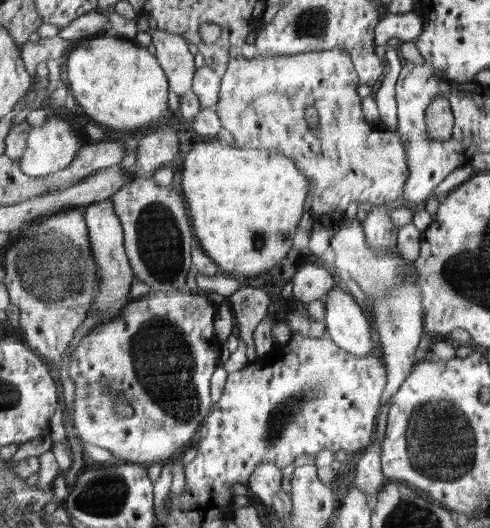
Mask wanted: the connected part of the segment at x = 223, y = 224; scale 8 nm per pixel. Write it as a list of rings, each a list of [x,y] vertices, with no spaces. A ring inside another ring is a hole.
[[[210,139],[200,144],[195,141],[182,166],[181,186],[188,204],[188,218],[200,246],[218,262],[222,270],[256,276],[274,268],[288,256],[299,231],[298,224],[304,217],[304,205],[309,198],[310,188],[308,176],[294,160],[284,156],[280,150],[241,149]]]

